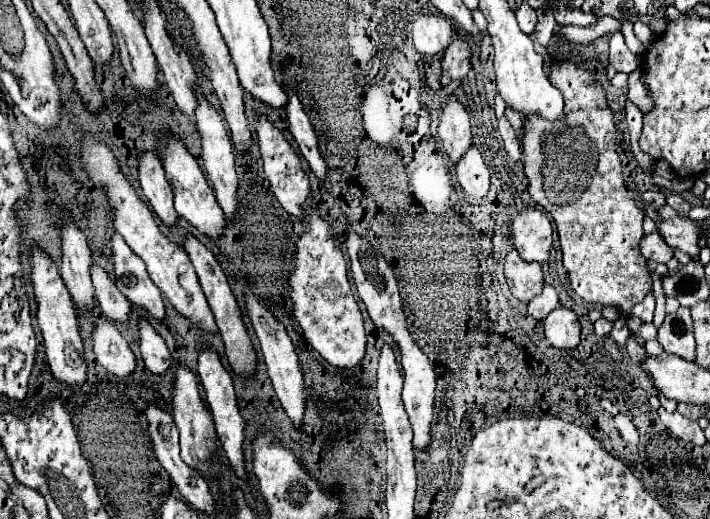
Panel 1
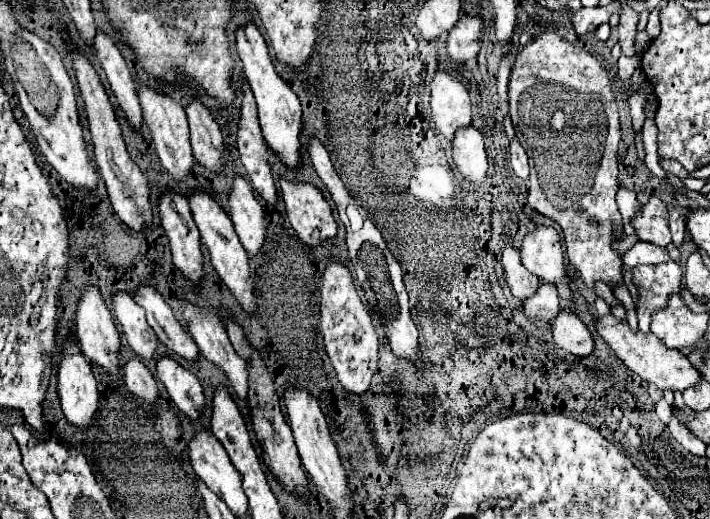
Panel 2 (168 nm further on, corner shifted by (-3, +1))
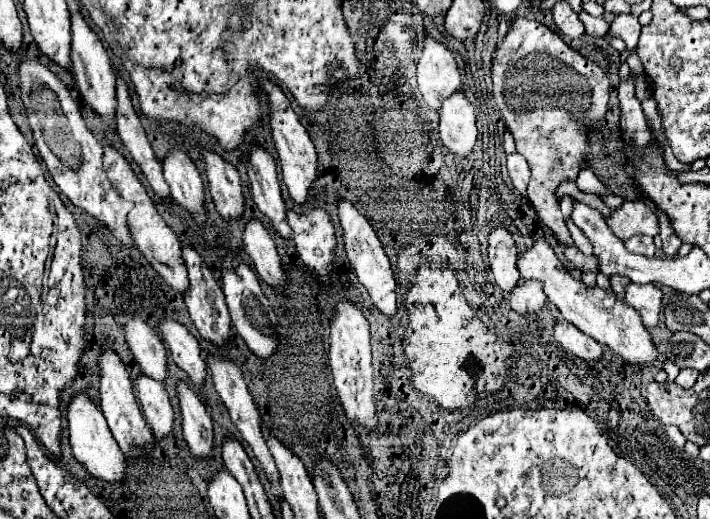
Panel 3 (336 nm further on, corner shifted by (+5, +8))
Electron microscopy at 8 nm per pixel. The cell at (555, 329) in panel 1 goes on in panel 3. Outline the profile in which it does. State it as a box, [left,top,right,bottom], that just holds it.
[554,320,602,360]

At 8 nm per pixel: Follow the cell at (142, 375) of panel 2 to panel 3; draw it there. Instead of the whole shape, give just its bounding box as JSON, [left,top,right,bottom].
[134,374,174,438]

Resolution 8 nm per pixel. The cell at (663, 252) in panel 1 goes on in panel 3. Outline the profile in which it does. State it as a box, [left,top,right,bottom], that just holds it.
[624,236,654,256]

